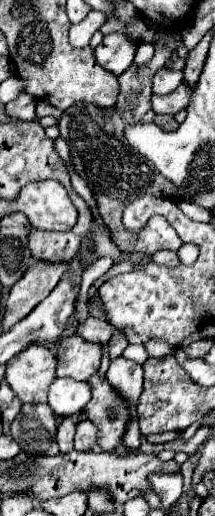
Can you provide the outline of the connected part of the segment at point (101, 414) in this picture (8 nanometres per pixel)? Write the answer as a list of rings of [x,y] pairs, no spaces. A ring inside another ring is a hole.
[[[95,373],[89,383],[93,389],[93,399],[85,407],[87,417],[97,427],[99,447],[103,451],[113,451],[117,445],[121,445],[121,435],[125,433],[129,413],[123,399],[111,389],[107,379],[101,379]]]

